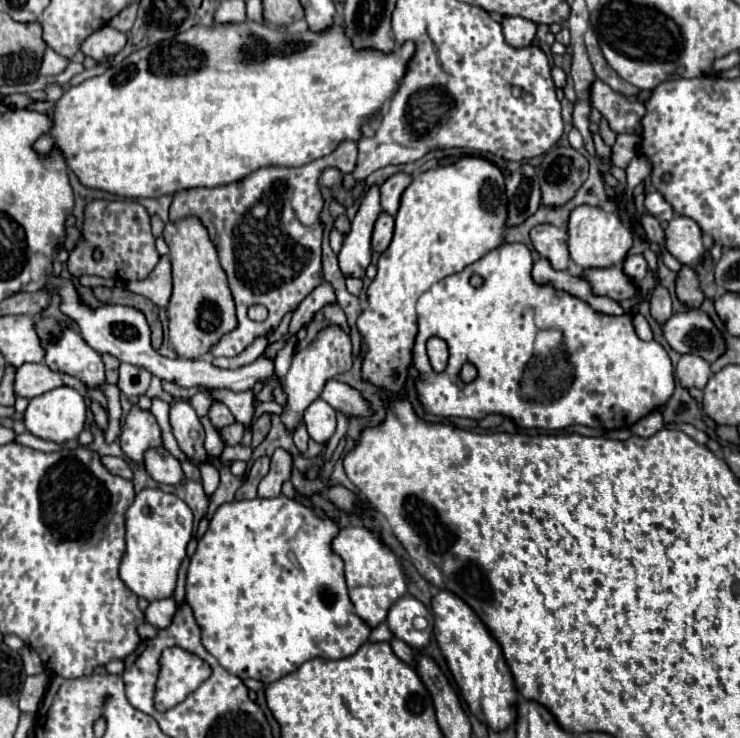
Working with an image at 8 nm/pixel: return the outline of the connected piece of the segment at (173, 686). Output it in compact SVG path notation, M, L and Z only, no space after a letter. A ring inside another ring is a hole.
M167 648L163 650L161 656L161 674L159 674L159 682L157 682L157 690L155 690L155 708L159 712L165 712L173 706L177 706L179 702L183 702L187 698L187 694L191 694L201 682L205 682L211 674L211 668L207 662L203 662L199 656L195 654L187 654L183 652L183 648Z

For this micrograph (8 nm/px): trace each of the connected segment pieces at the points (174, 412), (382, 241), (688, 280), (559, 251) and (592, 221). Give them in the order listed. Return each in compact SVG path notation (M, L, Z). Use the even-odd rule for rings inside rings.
M179 400L171 406L171 426L173 426L173 434L177 438L177 444L179 444L181 452L189 458L189 462L193 466L207 462L207 452L203 448L205 430L189 402Z
M381 212L377 222L375 222L375 230L373 230L373 240L371 246L375 252L385 252L387 246L391 244L393 238L393 216L387 212Z
M681 266L677 280L675 280L675 292L681 304L685 304L687 308L699 308L703 302L703 292L701 292L701 284L699 284L699 274L695 270L695 266Z
M539 224L531 230L531 242L535 250L551 262L555 270L567 270L569 252L567 252L567 232L553 224Z
M579 206L569 218L569 252L577 266L587 268L609 268L619 266L625 260L627 250L633 244L631 232L621 224L615 212L605 212L597 206Z

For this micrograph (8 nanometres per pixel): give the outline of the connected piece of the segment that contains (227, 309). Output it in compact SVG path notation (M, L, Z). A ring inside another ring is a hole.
M197 218L167 222L163 238L169 246L173 264L173 294L167 306L169 342L177 356L199 360L211 352L219 338L237 328L235 302L229 290L227 274L219 264L217 250L209 240L205 226Z

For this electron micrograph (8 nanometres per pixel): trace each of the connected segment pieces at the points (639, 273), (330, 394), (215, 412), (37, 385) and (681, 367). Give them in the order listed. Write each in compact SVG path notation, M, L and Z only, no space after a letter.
M635 254L635 256L627 256L623 270L629 278L633 278L633 282L639 282L645 278L647 274L647 260L643 258L643 254Z
M327 380L327 384L323 386L323 392L321 392L321 398L325 402L329 402L335 410L341 410L347 416L371 414L371 408L361 398L361 394L355 388L347 386L343 382L337 382L337 380Z
M221 402L213 404L213 408L209 410L209 418L211 418L211 422L213 422L215 428L227 426L227 424L233 424L233 422L235 422L233 414L229 412L229 408L227 408L225 404L221 404Z
M23 364L15 374L15 394L25 398L35 398L39 394L45 394L59 386L71 386L75 390L87 390L87 386L77 380L75 376L69 376L65 372L55 372L47 364Z
M683 354L677 368L675 368L675 374L681 382L683 388L705 388L709 376L711 376L711 368L709 368L709 362L705 362L703 358L695 356L695 354Z

